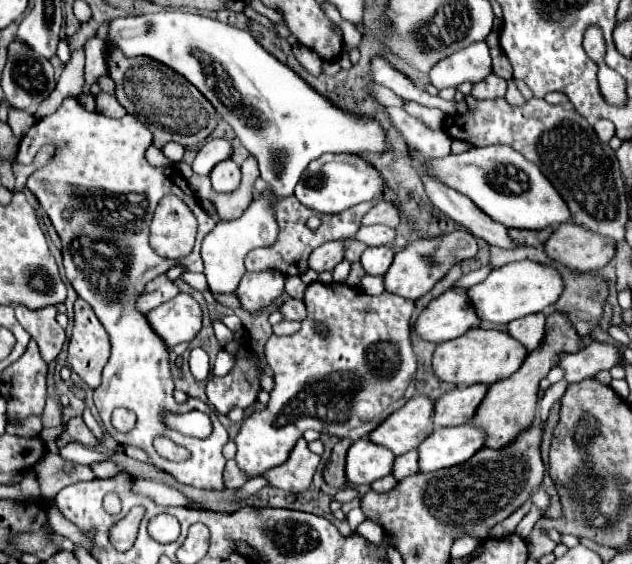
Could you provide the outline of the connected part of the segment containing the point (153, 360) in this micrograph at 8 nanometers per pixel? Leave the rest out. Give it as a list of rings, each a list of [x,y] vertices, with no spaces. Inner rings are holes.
[[[71,97],[65,99],[65,103],[53,115],[43,117],[29,129],[29,133],[19,143],[17,159],[21,163],[33,163],[37,151],[43,145],[55,147],[55,159],[51,159],[45,167],[37,169],[29,177],[27,189],[33,191],[47,217],[51,219],[57,235],[61,237],[65,277],[73,285],[75,293],[93,307],[97,319],[103,323],[111,339],[111,357],[103,369],[103,381],[93,393],[93,401],[105,429],[119,443],[145,449],[155,465],[173,475],[179,483],[197,485],[199,489],[211,491],[225,489],[225,457],[221,449],[227,443],[227,431],[219,423],[217,413],[207,403],[193,397],[189,397],[185,405],[175,403],[169,349],[165,341],[153,331],[147,317],[141,315],[135,307],[137,297],[143,293],[145,285],[177,263],[187,265],[189,271],[203,273],[199,247],[203,237],[215,227],[215,221],[203,211],[199,199],[189,189],[189,183],[175,167],[153,167],[147,163],[145,151],[151,145],[151,131],[135,115],[109,119],[105,115],[85,111],[80,101]],[[167,193],[173,193],[179,199],[187,199],[187,207],[198,221],[195,249],[189,253],[189,257],[179,261],[159,257],[149,245],[149,223],[153,219],[153,211],[159,199]],[[67,207],[73,207],[75,211],[73,221],[65,221],[61,217]],[[99,397],[111,397],[111,401],[99,405]],[[115,407],[127,407],[137,415],[137,423],[133,427],[135,431],[131,429],[129,433],[119,433],[113,429],[111,413]],[[185,411],[203,411],[211,417],[215,431],[209,435],[209,439],[191,439],[169,429],[161,421],[163,413]],[[155,435],[171,437],[175,443],[189,449],[191,457],[181,463],[171,463],[159,457],[153,449]]]

